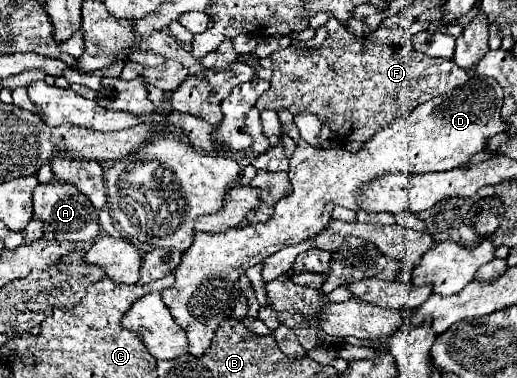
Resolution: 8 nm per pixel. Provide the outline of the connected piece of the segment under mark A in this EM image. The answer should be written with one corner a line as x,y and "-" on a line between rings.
50,182
50,184
38,184
34,190
34,216
44,222
44,238
46,240
86,240
94,242
98,238
100,226
98,226
98,212
94,206
76,190
76,186
70,186
68,182

